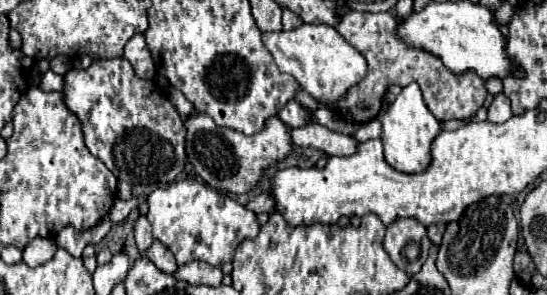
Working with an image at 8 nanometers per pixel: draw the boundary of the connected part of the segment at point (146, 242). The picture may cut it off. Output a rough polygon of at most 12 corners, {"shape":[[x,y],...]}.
{"shape":[[147,217],[135,223],[135,241],[141,257],[153,243],[151,223]]}

